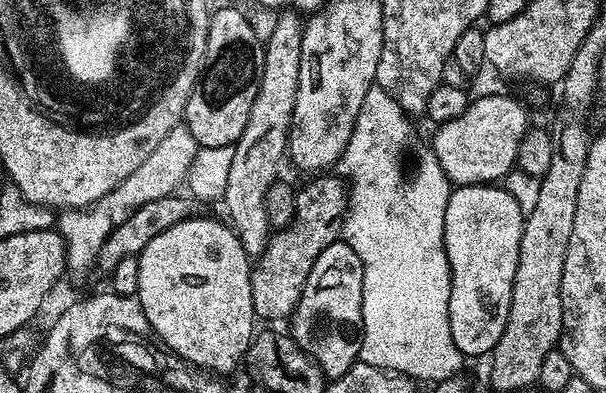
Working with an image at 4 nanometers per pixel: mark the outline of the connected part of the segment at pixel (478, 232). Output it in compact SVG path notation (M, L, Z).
M494 183L451 188L448 207L444 211L444 243L446 258L450 264L448 313L456 347L467 358L485 358L493 354L496 343L500 343L500 335L504 335L508 311L512 307L512 287L516 279L523 224L524 216L520 206L506 188Z

